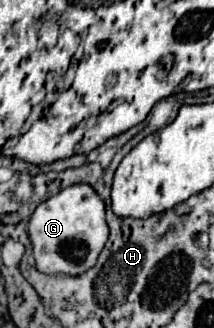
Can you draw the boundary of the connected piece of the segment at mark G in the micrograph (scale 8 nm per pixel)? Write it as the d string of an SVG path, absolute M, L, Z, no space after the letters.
M74 184L56 196L38 204L28 222L28 236L36 268L44 274L78 276L96 264L108 240L108 224L104 218L104 202L90 184Z

